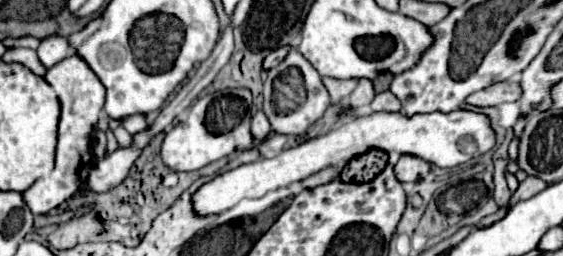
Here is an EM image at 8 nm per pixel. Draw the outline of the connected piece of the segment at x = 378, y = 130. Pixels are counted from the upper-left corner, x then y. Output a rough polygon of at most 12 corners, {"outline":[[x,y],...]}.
{"outline":[[372,113],[214,177],[198,215],[285,198],[368,149],[456,167],[494,147],[482,113]]}

